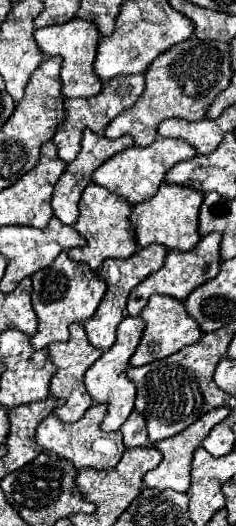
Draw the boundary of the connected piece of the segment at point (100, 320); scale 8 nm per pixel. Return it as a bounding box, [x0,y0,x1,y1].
[84,244,166,350]

